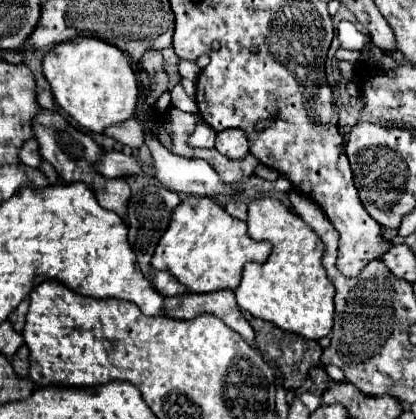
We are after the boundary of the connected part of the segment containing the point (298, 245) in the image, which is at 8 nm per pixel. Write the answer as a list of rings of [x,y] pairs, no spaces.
[[[277,198],[253,200],[247,214],[249,236],[253,240],[271,242],[273,252],[265,264],[247,264],[243,268],[241,284],[235,290],[239,306],[255,318],[273,322],[287,332],[295,332],[311,340],[327,336],[335,314],[335,286],[321,264],[325,250],[321,238]]]

